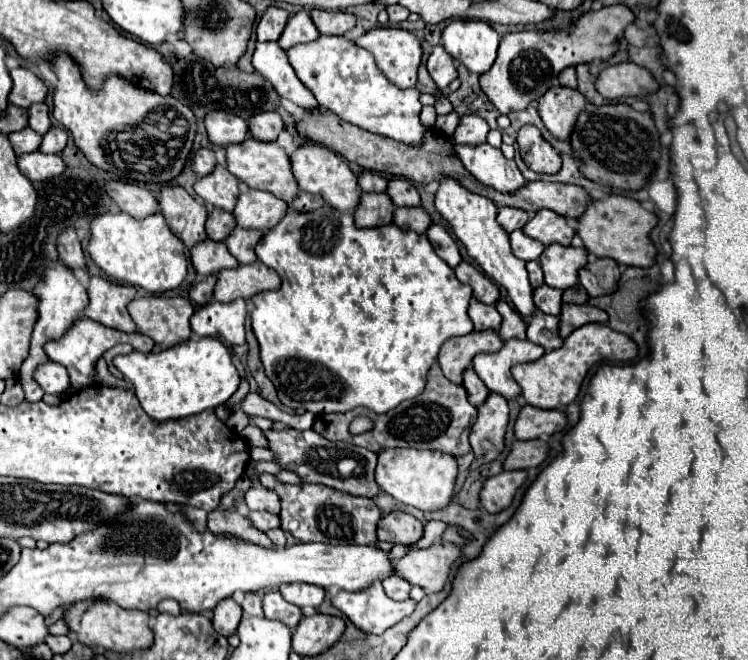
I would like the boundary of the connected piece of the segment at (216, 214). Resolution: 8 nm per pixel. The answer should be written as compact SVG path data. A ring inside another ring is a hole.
M214 208L206 220L206 234L212 240L224 240L228 236L228 232L234 230L234 226L236 226L236 220L230 212Z

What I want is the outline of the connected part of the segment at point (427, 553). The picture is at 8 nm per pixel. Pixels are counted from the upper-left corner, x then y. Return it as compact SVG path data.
M436 542L430 548L414 548L392 564L392 574L408 580L422 590L440 592L448 580L452 562L460 556L460 548L448 542Z

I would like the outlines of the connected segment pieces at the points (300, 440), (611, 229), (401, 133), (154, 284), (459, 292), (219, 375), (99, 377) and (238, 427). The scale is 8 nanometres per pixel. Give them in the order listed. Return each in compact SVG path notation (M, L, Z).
M266 430L264 432L268 440L268 448L274 454L274 462L282 470L296 472L304 482L312 484L326 484L330 488L354 494L354 496L366 496L374 498L380 492L380 486L374 480L374 468L376 468L376 454L360 448L356 444L344 444L344 442L330 442L316 434L314 430Z
M608 194L604 198L592 200L586 206L586 212L578 218L576 234L584 240L584 248L588 254L594 254L598 258L612 258L618 264L626 266L652 266L656 258L656 248L652 246L648 232L656 226L656 216L640 206L640 202Z
M322 34L310 44L296 44L286 50L288 62L296 70L302 84L316 96L320 106L340 120L352 122L368 132L388 136L408 146L420 146L428 128L420 124L422 104L418 100L418 88L396 88L374 62L374 56L348 40L346 36Z
M124 212L96 216L90 228L88 254L110 278L120 284L140 286L152 294L174 290L188 274L188 262L182 240L170 232L164 216L154 212L144 220L136 220Z
M328 204L318 208L316 212L294 212L288 208L286 216L276 224L276 228L268 230L262 240L256 244L256 256L260 262L266 266L274 268L278 276L282 278L282 288L260 294L260 300L250 300L252 310L250 310L250 320L252 320L252 330L254 336L260 344L260 360L264 364L266 376L272 380L280 402L286 408L302 408L312 414L324 414L324 412L348 412L352 408L364 406L370 408L376 414L384 414L392 408L396 408L400 402L410 400L418 396L424 386L426 386L426 372L428 368L436 362L436 354L444 340L452 336L464 336L470 334L472 322L468 320L468 302L472 296L472 290L456 278L454 270L440 260L432 248L432 244L426 240L424 234L416 234L410 230L402 230L396 224L380 226L380 228L356 228L352 214L344 214Z
M190 338L162 352L120 354L114 366L132 382L144 412L154 420L170 420L200 414L202 410L224 404L240 384L240 374L232 364L230 350L218 338Z
M100 358L100 360L96 362L94 376L96 376L96 382L100 382L100 384L104 384L104 386L126 386L126 388L128 388L128 384L126 384L124 380L118 380L118 378L114 378L114 376L108 372L108 366L106 366L104 358Z
M241 409L233 411L231 417L226 421L226 425L235 432L240 433L249 424L249 415Z

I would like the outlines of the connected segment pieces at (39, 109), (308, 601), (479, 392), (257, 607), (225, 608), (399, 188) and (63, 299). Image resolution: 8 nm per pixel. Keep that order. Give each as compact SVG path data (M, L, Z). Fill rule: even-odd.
M40 102L40 104L32 104L28 108L28 126L42 136L50 130L50 114L48 114L46 104Z
M282 584L280 594L284 596L284 600L288 600L290 604L296 606L312 606L318 608L324 600L324 588L320 586L312 586L312 584Z
M466 368L466 370L464 370L462 386L466 388L466 392L468 392L468 402L470 402L472 406L482 404L482 402L486 400L486 396L488 396L488 388L484 386L484 382L476 376L476 372L474 372L472 368Z
M246 592L246 594L244 594L242 608L244 608L244 612L246 612L246 614L250 614L250 616L264 616L264 612L262 612L262 598L260 598L260 594Z
M224 598L224 600L220 600L220 604L216 604L212 624L218 634L222 634L222 636L234 634L240 620L242 620L242 608L232 598Z
M392 178L388 182L386 194L392 198L396 206L420 206L418 190L404 178Z
M56 260L56 264L48 264L48 272L44 272L44 280L40 280L40 284L36 284L32 294L40 300L38 302L38 320L34 324L34 332L32 332L32 340L30 340L30 354L22 362L18 380L22 384L22 388L24 388L26 400L28 402L38 402L38 400L42 400L44 392L34 380L34 370L36 370L36 366L40 366L40 364L44 364L48 360L48 356L44 352L44 344L48 340L54 340L54 338L62 336L66 332L66 328L76 318L82 316L82 310L88 306L88 294L86 294L86 288L76 280L72 270L60 260Z

